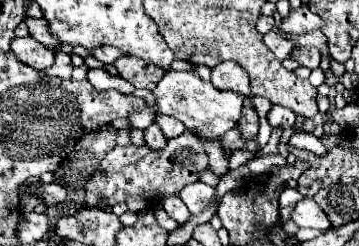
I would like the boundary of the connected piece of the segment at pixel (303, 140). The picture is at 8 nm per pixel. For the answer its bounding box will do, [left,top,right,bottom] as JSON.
[289,133,327,155]

